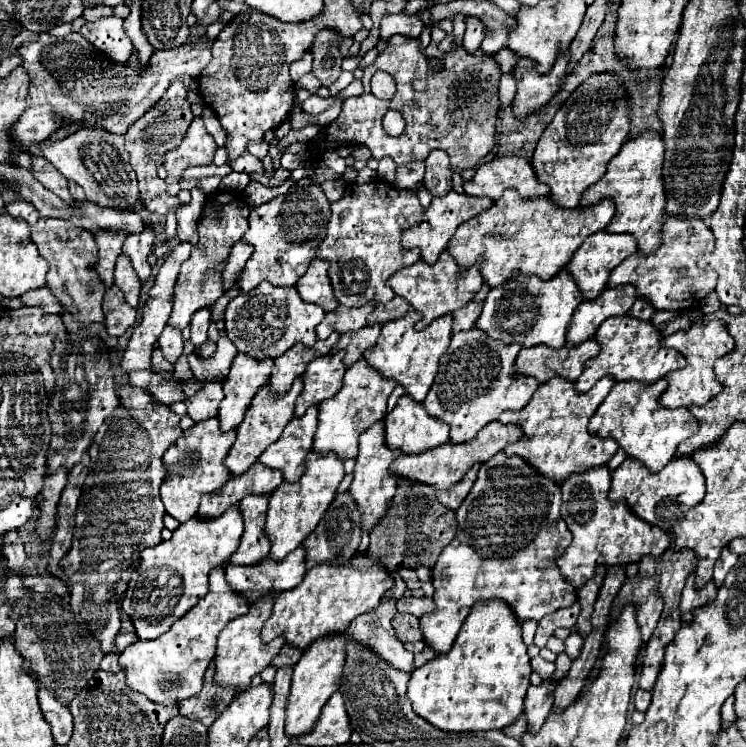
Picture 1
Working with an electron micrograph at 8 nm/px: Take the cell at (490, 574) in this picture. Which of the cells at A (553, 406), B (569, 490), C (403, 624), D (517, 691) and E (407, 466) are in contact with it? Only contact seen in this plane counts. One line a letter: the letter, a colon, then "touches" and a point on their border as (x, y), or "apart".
A: touches (531, 465)
B: touches (567, 545)
C: touches (421, 628)
D: touches (469, 613)
E: touches (492, 456)

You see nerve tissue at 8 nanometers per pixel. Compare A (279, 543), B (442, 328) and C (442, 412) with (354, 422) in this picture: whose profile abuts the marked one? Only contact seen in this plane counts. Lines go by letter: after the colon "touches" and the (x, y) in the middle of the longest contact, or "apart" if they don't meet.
A: touches (328, 453)
B: touches (378, 371)
C: apart

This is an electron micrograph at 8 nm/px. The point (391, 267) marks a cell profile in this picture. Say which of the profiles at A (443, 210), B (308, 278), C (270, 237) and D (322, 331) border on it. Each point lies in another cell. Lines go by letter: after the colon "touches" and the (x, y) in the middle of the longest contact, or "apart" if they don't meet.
A: touches (408, 228)
B: touches (329, 277)
C: touches (326, 229)
D: touches (358, 306)

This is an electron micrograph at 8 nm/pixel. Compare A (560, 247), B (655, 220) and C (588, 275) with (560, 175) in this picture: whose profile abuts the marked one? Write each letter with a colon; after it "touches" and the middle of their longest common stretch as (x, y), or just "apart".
A: touches (559, 205)
B: touches (603, 173)
C: apart

